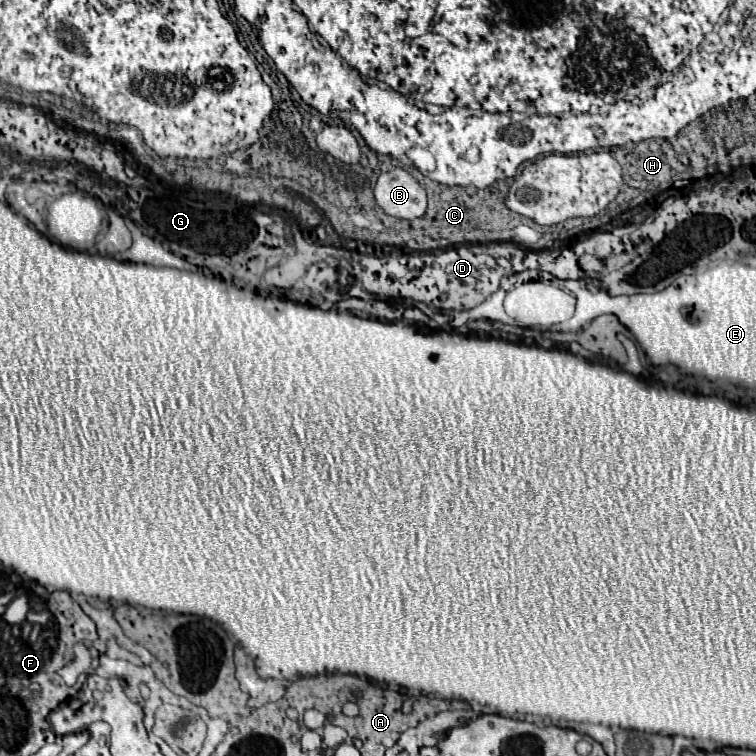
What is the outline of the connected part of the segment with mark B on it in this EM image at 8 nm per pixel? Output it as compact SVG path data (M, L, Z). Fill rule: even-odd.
M404 168L380 174L374 186L376 204L394 218L420 218L426 212L426 192Z

